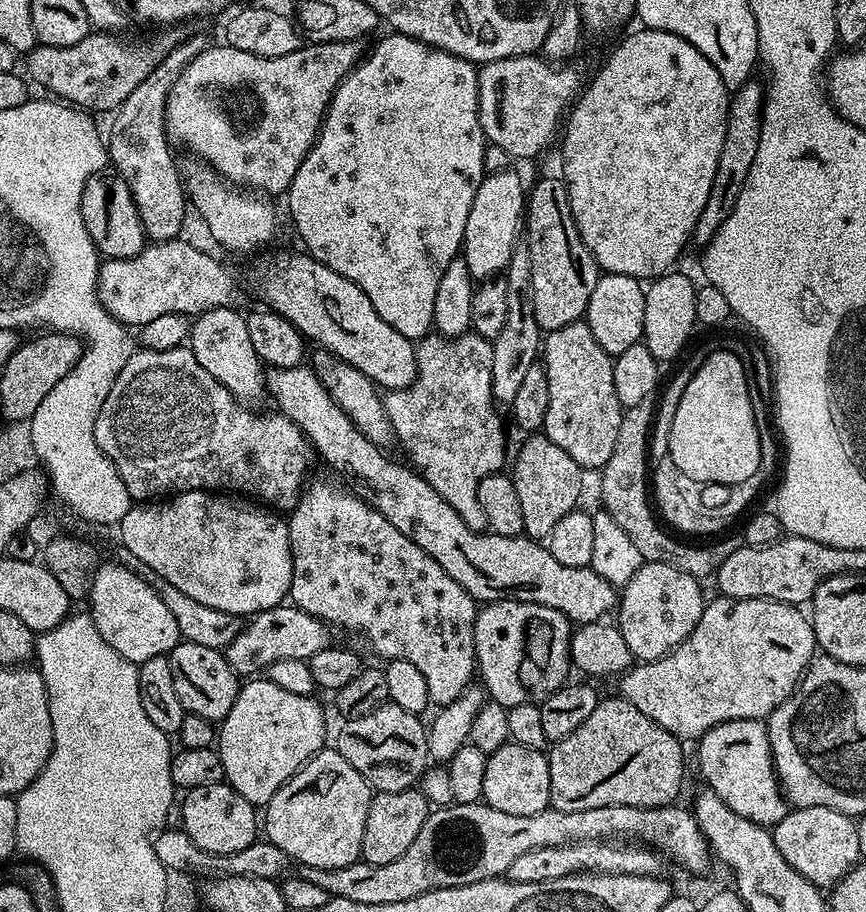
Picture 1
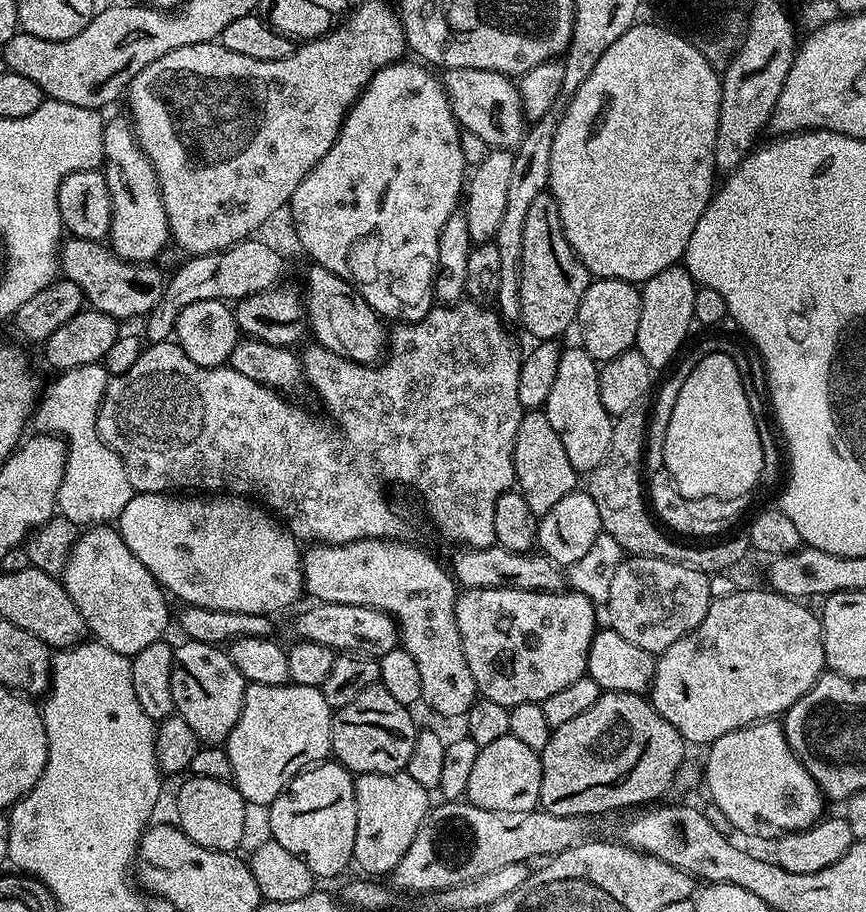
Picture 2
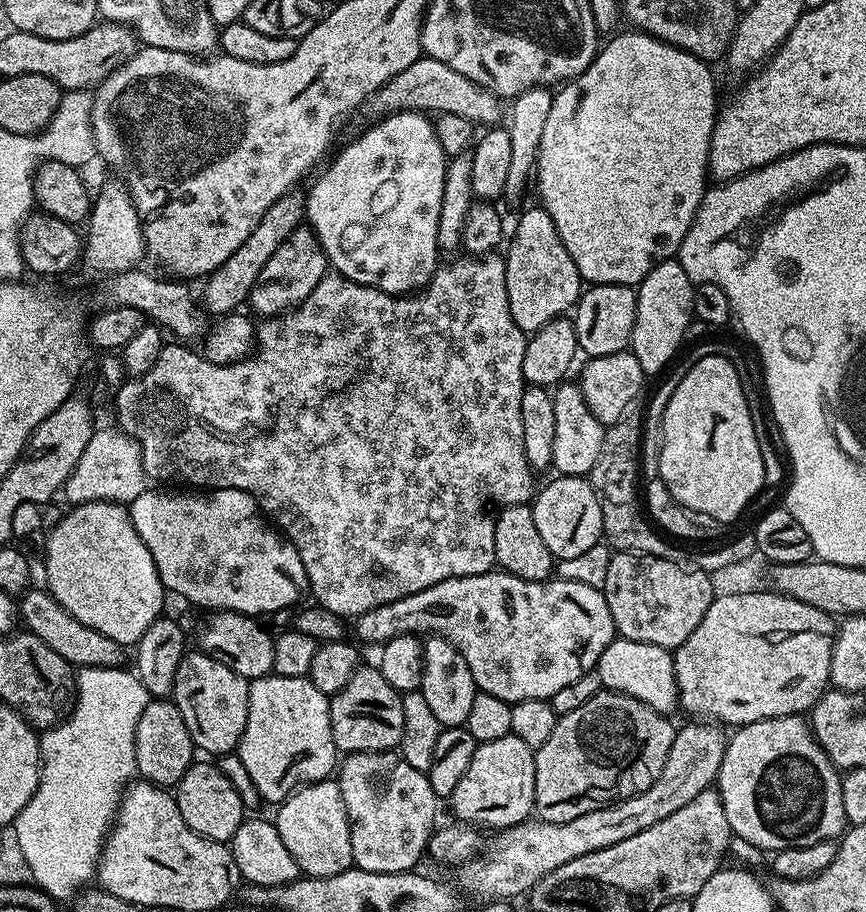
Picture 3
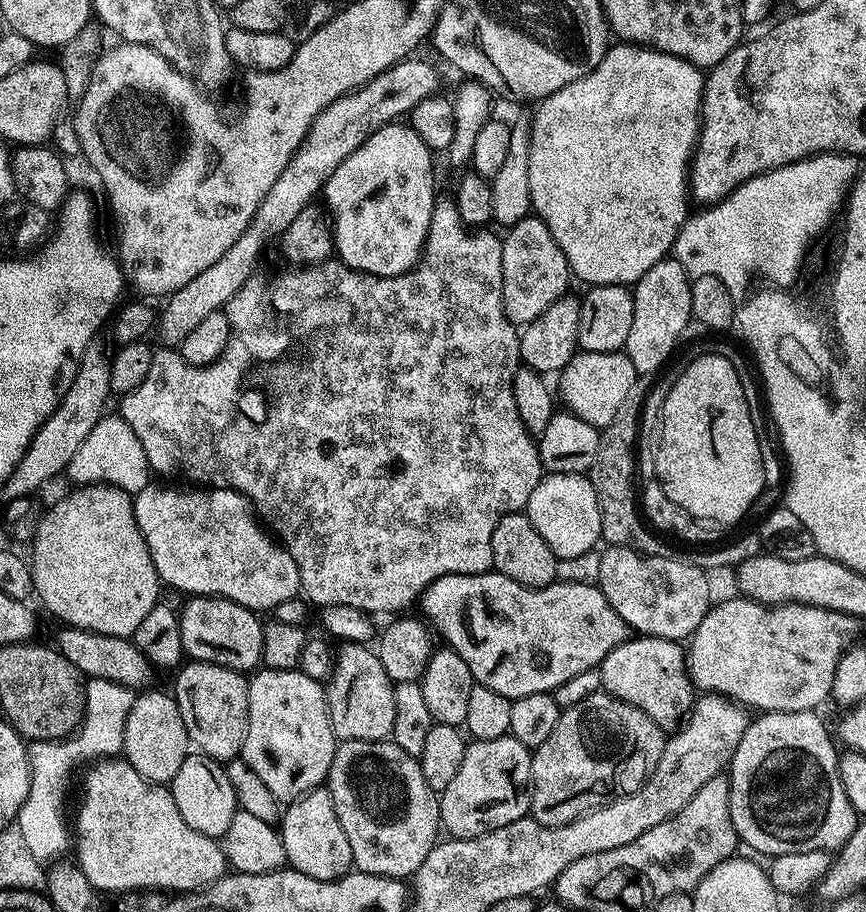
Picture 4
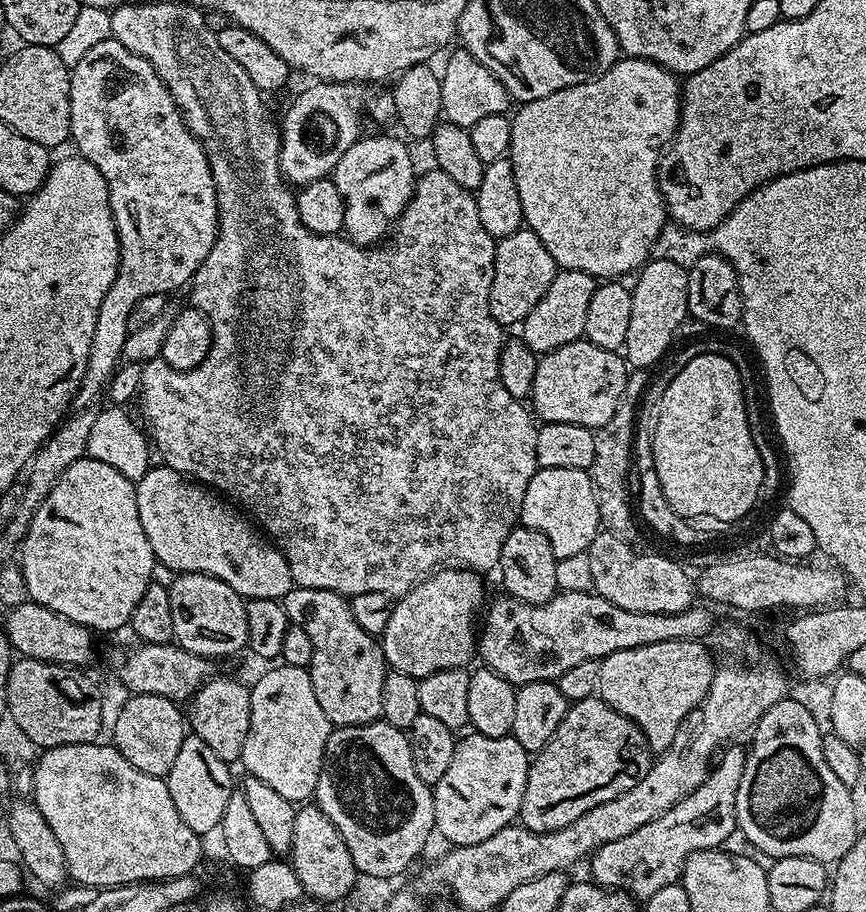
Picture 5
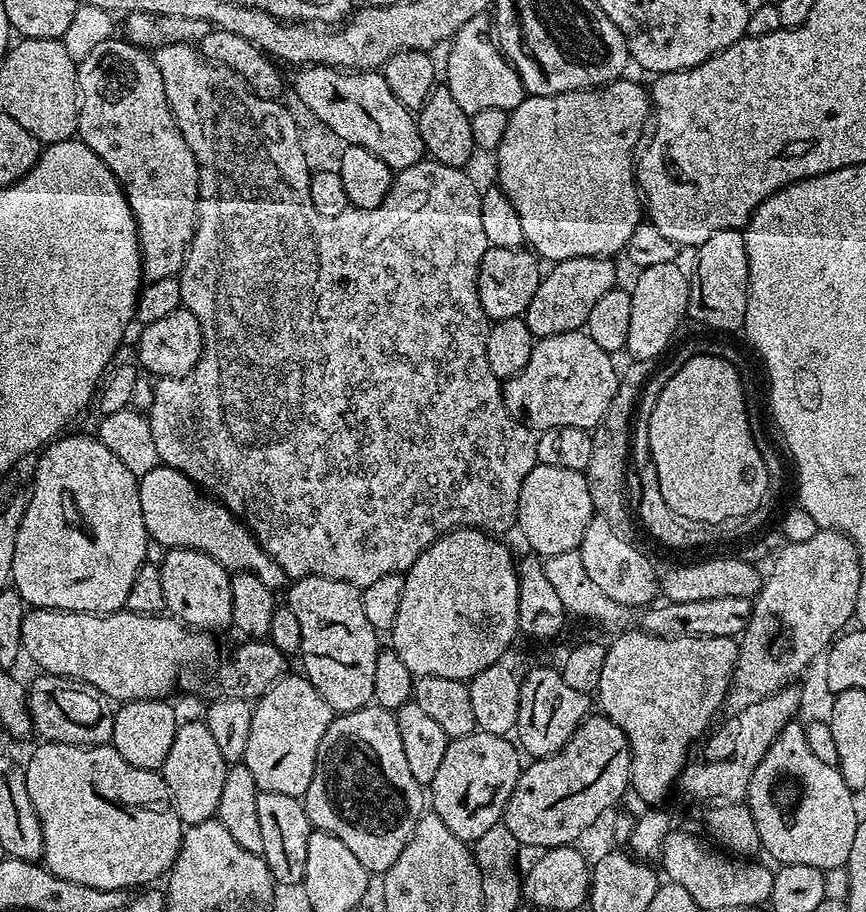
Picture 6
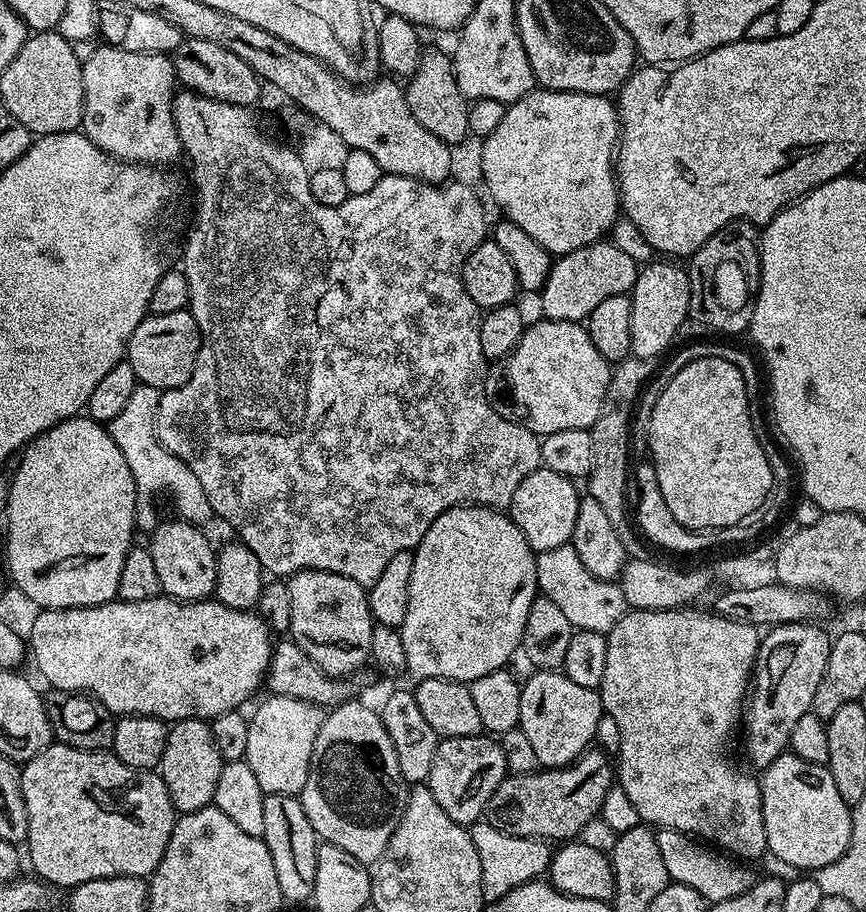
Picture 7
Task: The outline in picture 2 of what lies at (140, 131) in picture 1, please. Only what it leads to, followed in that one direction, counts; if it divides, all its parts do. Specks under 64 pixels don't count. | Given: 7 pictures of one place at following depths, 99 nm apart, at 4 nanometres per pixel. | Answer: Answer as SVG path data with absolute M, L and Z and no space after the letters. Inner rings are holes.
M124 117L109 119L103 132L102 171L111 196L111 230L108 244L121 260L132 263L149 263L169 243L171 232L161 202L160 185L153 164L136 143L135 131Z

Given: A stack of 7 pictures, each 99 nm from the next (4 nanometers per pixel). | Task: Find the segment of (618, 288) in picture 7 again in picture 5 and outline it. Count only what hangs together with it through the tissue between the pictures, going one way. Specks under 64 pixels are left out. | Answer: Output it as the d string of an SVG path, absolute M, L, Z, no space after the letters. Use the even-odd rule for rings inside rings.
M582 270L557 271L554 282L550 282L550 290L546 290L546 294L542 294L538 306L534 306L534 310L530 310L530 314L526 314L523 324L519 325L519 339L524 340L526 346L530 346L530 350L534 350L538 354L553 352L558 350L558 346L566 346L570 342L581 339L586 330L586 309L590 307L590 298L594 298L597 283L597 277L586 274Z

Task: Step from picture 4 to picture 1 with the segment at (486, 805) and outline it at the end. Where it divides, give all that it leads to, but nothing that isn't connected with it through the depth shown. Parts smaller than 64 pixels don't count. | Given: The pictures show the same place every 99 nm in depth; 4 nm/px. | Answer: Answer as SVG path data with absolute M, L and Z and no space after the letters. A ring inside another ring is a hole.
M511 742L503 744L498 751L491 753L486 762L486 778L482 781L483 803L494 810L502 810L502 814L538 814L550 806L550 766L544 752L530 750L526 746L518 746Z

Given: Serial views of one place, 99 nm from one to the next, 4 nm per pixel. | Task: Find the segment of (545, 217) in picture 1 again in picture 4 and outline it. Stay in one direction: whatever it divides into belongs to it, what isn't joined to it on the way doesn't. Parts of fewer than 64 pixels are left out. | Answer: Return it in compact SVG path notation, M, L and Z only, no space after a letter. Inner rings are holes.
M535 214L523 216L502 236L502 306L512 324L523 326L534 322L546 306L569 291L570 273L562 246L554 242L554 234Z

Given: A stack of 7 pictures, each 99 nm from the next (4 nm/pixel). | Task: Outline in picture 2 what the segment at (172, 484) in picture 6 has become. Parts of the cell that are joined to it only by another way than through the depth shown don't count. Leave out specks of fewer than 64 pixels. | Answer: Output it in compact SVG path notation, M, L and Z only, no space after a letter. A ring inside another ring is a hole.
M137 492L130 498L130 502L126 502L126 510L122 510L122 514L118 517L118 531L121 538L126 542L126 546L130 546L134 558L138 558L138 562L142 562L142 566L146 566L146 570L150 570L150 574L160 583L161 588L167 590L171 595L173 592L178 599L184 600L180 602L185 605L193 604L210 610L234 610L242 614L268 616L273 614L272 612L280 612L283 608L290 607L304 592L304 565L302 563L301 545L275 515L261 510L248 498L241 498L235 494Z

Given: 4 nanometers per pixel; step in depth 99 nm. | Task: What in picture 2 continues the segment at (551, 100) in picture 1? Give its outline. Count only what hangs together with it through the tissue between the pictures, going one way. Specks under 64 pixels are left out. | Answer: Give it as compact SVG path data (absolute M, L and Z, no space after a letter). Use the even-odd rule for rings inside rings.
M449 68L443 73L444 91L461 129L478 137L496 150L512 150L526 135L526 117L517 81L494 70Z

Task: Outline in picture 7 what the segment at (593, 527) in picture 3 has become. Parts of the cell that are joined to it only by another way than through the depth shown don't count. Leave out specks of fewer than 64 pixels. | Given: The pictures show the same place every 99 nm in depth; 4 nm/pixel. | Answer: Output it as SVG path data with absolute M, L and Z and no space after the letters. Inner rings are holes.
M543 466L535 468L522 482L518 482L518 490L514 490L514 498L507 506L507 513L513 522L526 534L526 542L530 542L532 551L545 552L554 550L554 546L569 543L574 534L574 522L578 522L578 506L581 493L576 492L577 485L567 480L562 474L554 474L554 470Z

